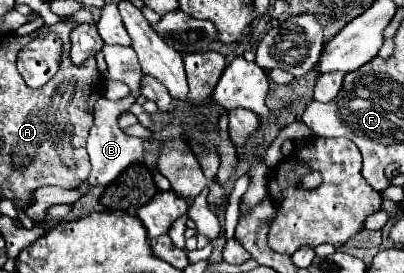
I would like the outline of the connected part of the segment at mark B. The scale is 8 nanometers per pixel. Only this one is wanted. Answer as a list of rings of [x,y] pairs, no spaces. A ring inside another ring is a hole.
[[[139,82],[139,90],[137,92],[129,92],[125,98],[121,100],[107,100],[101,98],[95,106],[95,122],[91,126],[91,134],[89,134],[89,142],[87,142],[87,150],[89,150],[89,158],[91,158],[91,176],[89,180],[85,180],[79,190],[89,192],[97,186],[107,186],[109,182],[113,182],[123,170],[127,170],[133,164],[141,164],[143,162],[143,154],[145,154],[145,146],[143,146],[143,138],[135,138],[135,136],[127,136],[119,126],[117,120],[121,114],[129,112],[129,108],[135,104],[135,100],[141,96],[141,86],[143,82]]]

